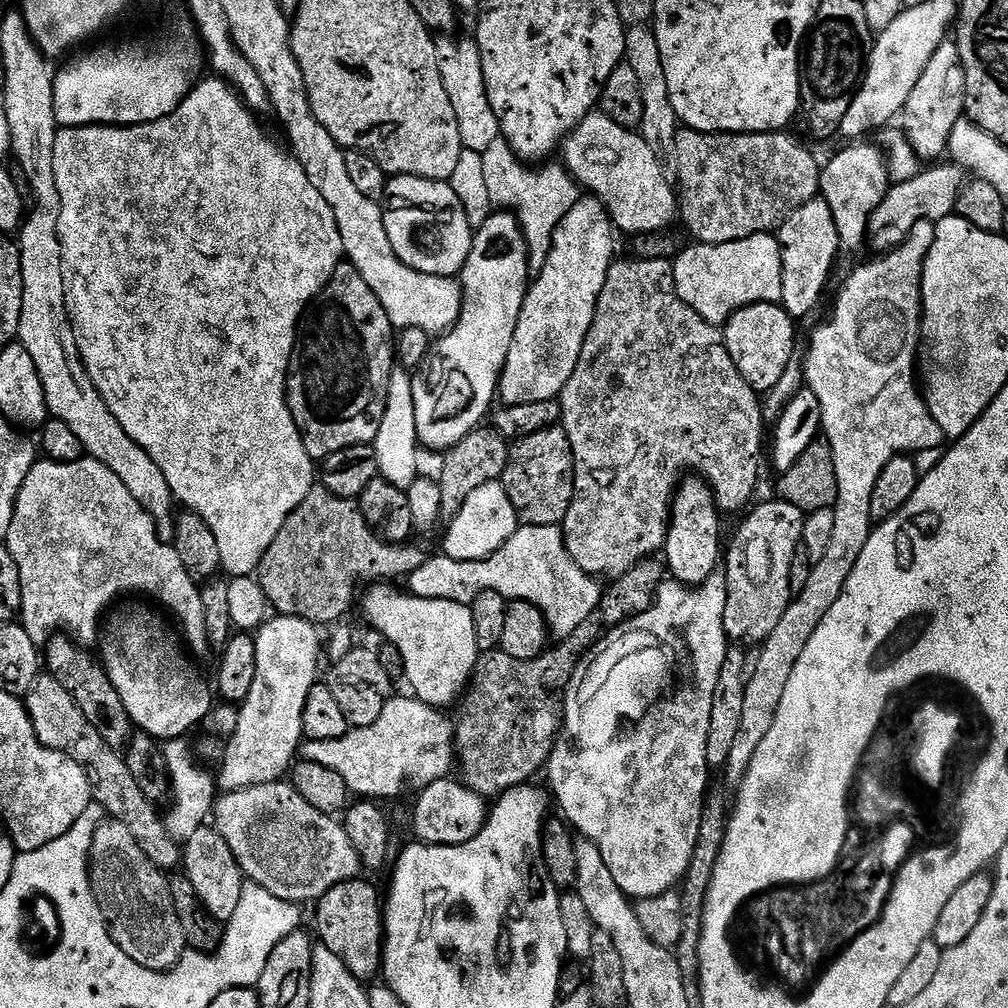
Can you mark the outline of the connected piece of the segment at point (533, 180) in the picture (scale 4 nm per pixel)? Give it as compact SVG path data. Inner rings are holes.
M502 138L490 142L490 146L486 146L480 157L490 202L497 209L515 215L528 247L528 271L532 274L540 272L542 266L546 266L552 245L552 231L578 203L582 195L581 189L563 163L544 162L539 166L529 166Z

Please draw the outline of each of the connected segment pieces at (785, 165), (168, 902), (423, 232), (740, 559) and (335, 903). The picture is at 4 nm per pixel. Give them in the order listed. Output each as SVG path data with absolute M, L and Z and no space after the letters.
M687 126L677 131L674 153L676 152L678 216L681 221L684 219L683 227L693 241L721 244L750 238L759 232L771 233L795 208L817 199L820 191L821 161L816 161L816 156L810 149L803 148L796 140L791 140L788 134L784 130L699 132Z
M111 818L105 819L98 826L98 830L94 834L90 842L90 850L88 851L88 881L92 884L92 893L100 907L100 913L104 916L104 921L108 924L108 933L112 936L112 940L119 948L130 958L134 958L134 962L138 962L138 966L142 966L146 970L154 970L155 972L167 972L168 969L176 967L186 951L184 943L184 935L182 934L182 925L178 922L178 914L174 914L174 902L170 894L170 886L168 885L169 877L165 875L161 869L154 866L154 862L150 862L150 858L146 858L146 854L142 854L142 850L138 846L138 842L134 842L134 837L130 834L130 830L126 830L126 826L122 826L122 822Z
M393 176L387 181L383 199L388 200L384 208L384 225L394 254L398 254L406 266L422 274L459 277L470 254L474 230L451 183L423 180L417 176Z
M779 498L771 499L765 504L757 503L743 517L745 520L741 522L732 545L729 548L727 545L728 557L725 555L722 560L726 582L724 633L729 641L740 646L763 644L764 639L774 630L774 626L778 626L782 614L794 599L790 566L802 544L806 514L798 510L798 506L790 506L790 502Z
M364 878L347 880L327 892L315 908L316 928L320 931L319 943L334 950L354 978L362 982L375 981L382 972L384 921L381 893L379 896L375 886L367 884Z

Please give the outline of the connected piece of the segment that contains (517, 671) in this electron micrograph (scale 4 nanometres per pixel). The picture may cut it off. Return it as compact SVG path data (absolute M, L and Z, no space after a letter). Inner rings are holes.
M642 559L603 589L590 618L574 634L559 641L557 648L549 647L535 660L510 658L510 654L499 650L477 655L472 679L454 715L458 776L464 785L482 797L499 798L511 788L527 785L531 781L528 779L547 765L562 727L561 693L568 687L576 665L606 629L611 630L645 612L665 579L666 568L659 559Z

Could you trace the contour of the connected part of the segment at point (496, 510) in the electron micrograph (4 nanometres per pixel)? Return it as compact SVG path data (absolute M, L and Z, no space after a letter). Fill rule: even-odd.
M491 480L484 486L478 486L462 502L456 515L447 521L448 533L444 536L443 555L455 560L484 560L490 554L494 554L502 545L515 534L518 527L518 517L510 498L506 494L503 483L500 480Z

